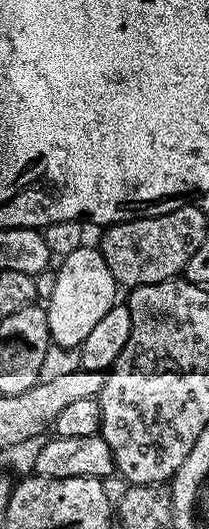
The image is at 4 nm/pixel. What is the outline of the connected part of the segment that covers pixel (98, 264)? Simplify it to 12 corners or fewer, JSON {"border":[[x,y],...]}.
{"border":[[99,248],[70,251],[46,301],[55,348],[76,351],[117,304]]}

